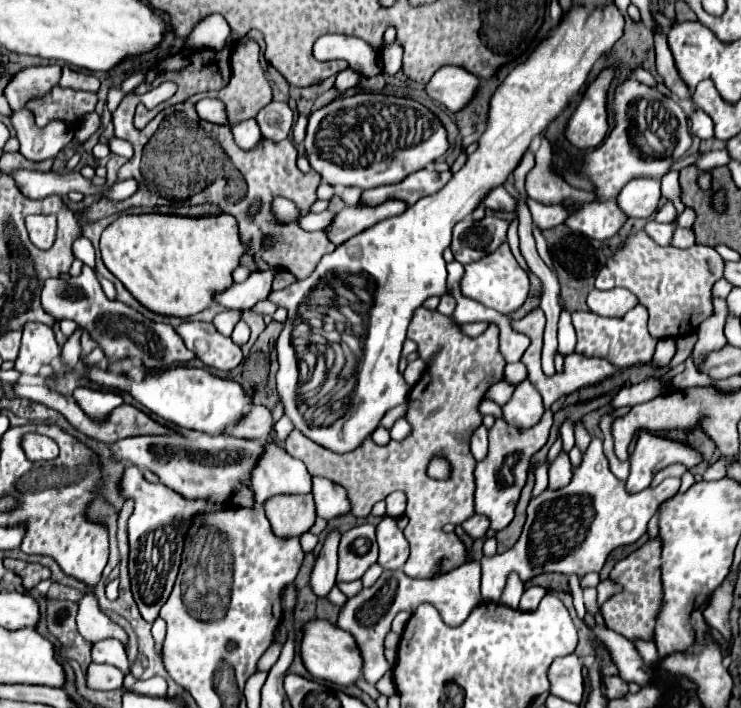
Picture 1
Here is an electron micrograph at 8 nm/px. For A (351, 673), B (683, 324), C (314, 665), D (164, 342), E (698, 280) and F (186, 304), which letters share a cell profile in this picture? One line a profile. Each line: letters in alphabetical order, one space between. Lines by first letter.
A C
B E
D
F

